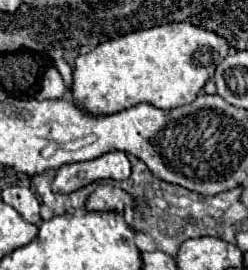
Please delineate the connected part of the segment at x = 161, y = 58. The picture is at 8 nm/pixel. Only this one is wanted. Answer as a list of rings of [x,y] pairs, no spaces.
[[[167,23],[109,39],[87,55],[79,55],[69,91],[75,105],[89,115],[111,115],[137,103],[151,103],[169,111],[189,105],[213,75],[215,65],[227,55],[227,41],[215,33],[191,23]]]

